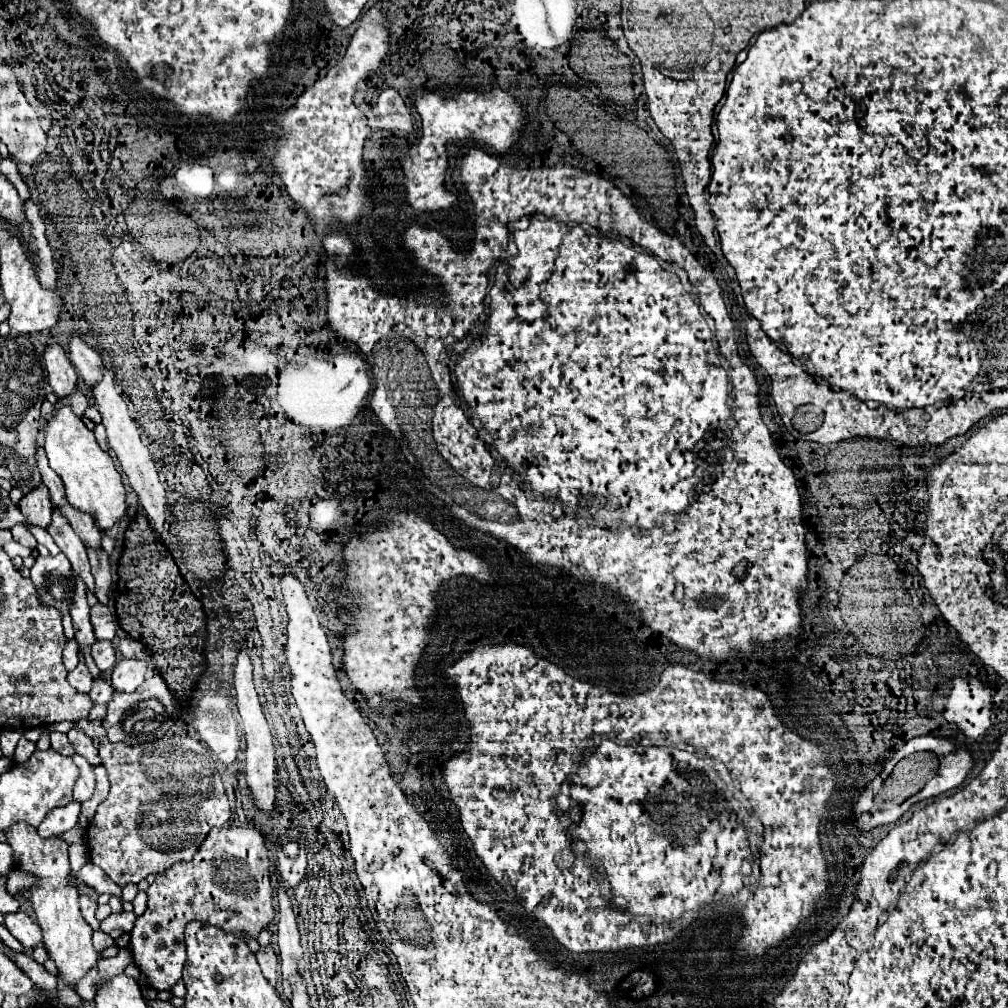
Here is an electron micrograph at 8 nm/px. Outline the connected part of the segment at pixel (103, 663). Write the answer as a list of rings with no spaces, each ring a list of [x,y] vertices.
[[[95,641],[91,645],[91,655],[101,671],[107,671],[117,663],[117,653],[115,653],[111,641]]]

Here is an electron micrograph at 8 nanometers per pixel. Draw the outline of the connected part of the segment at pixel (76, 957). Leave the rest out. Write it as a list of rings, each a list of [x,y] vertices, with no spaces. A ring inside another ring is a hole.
[[[15,823],[13,827],[3,831],[7,843],[13,849],[13,861],[17,869],[35,875],[35,881],[29,889],[23,891],[23,897],[31,903],[35,917],[43,929],[43,945],[49,951],[49,957],[59,967],[59,977],[65,979],[69,985],[75,985],[99,959],[99,953],[91,945],[93,929],[85,923],[79,913],[79,893],[75,881],[71,879],[67,843],[61,837],[39,837],[37,829],[29,823]]]

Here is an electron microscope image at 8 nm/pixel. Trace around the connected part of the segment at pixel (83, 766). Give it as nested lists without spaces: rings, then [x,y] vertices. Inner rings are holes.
[[[73,755],[73,761],[75,761],[75,765],[79,767],[79,779],[77,779],[77,783],[75,783],[73,797],[75,797],[75,801],[83,803],[83,801],[87,801],[87,799],[93,795],[93,791],[95,791],[95,773],[93,773],[91,765],[89,765],[81,755]]]

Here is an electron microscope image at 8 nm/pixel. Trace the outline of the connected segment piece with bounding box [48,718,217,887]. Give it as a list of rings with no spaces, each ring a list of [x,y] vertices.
[[[102,719],[63,721],[48,726],[49,732],[68,733],[75,725],[99,739],[99,757],[109,775],[109,797],[97,807],[87,829],[91,861],[99,865],[119,887],[139,883],[149,873],[159,875],[173,863],[189,861],[207,837],[207,811],[197,811],[199,791],[207,791],[207,769],[217,769],[215,755],[191,737],[161,737],[153,743],[111,743]]]

